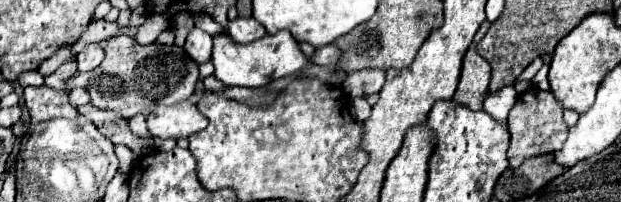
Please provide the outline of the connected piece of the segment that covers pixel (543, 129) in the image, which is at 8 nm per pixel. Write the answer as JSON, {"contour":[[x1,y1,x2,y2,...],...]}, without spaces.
{"contour":[[530,87,528,91,518,95,516,105,510,109,508,115,508,131,510,131,510,147,508,147,508,161,510,167,520,167,524,159,542,155,542,153,554,153,562,147,568,125,562,119,562,103,554,99,550,91,540,91,538,87]]}

